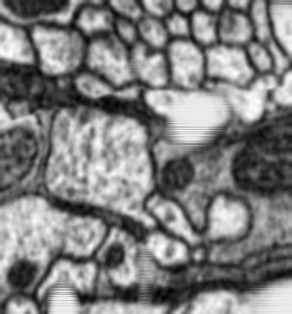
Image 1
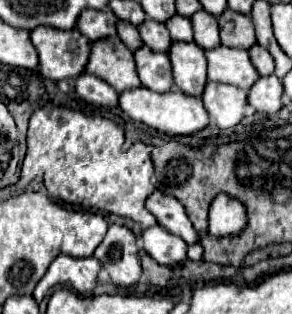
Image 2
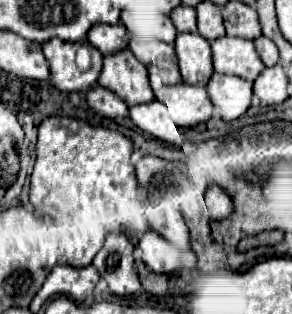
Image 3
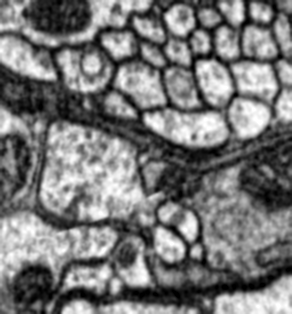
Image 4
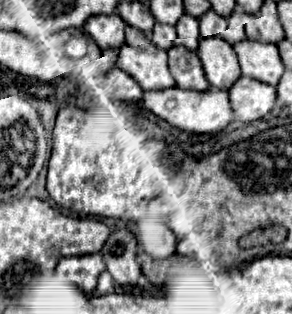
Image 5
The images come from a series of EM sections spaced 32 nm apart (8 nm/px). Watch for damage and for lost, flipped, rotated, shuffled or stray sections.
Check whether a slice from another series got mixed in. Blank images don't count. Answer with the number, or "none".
none

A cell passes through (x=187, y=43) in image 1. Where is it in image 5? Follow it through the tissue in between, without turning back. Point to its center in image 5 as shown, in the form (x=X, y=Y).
(x=220, y=61)

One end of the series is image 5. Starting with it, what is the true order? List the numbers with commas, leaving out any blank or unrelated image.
5, 4, 3, 2, 1

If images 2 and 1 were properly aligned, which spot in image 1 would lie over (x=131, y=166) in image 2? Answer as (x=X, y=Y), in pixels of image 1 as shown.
(x=131, y=167)

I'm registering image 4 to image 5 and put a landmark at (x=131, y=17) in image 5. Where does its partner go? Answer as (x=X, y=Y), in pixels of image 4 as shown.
(x=146, y=33)

